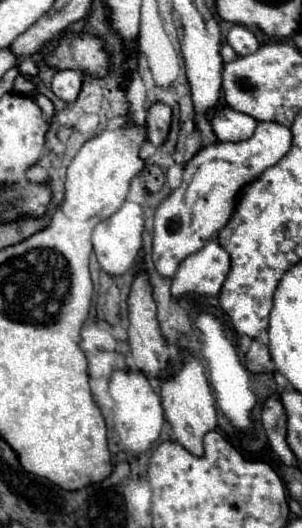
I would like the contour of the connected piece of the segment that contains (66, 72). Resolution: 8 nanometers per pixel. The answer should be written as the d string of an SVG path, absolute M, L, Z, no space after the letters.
M60 69L60 71L54 73L52 91L62 101L72 103L78 97L80 87L82 87L82 75L78 71L74 71L74 69Z

